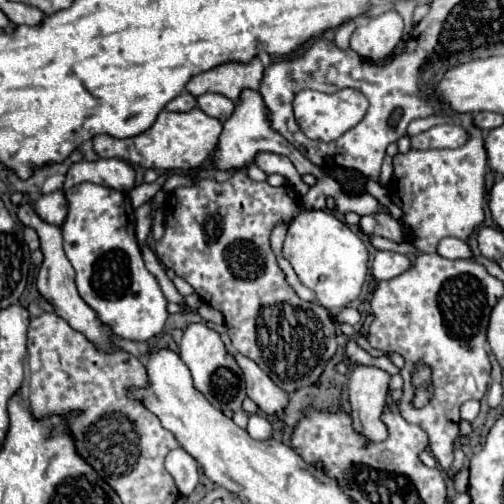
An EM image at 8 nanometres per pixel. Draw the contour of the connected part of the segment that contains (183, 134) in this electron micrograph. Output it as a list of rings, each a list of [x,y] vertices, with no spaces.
[[[194,108],[190,112],[162,110],[156,122],[138,136],[112,138],[104,134],[104,136],[94,136],[92,144],[100,158],[122,158],[142,168],[154,168],[154,170],[188,170],[200,166],[204,160],[210,158],[212,150],[216,148],[220,132],[222,132],[222,122],[210,118],[200,108]]]

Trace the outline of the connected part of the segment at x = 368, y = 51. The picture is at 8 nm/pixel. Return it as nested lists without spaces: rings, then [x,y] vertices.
[[[386,12],[382,16],[374,16],[360,24],[352,38],[350,48],[372,62],[384,60],[400,42],[404,32],[404,22],[398,12]]]

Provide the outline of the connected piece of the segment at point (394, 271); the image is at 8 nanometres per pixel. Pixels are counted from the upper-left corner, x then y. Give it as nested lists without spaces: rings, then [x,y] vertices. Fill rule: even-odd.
[[[378,252],[372,264],[372,274],[374,278],[380,280],[392,280],[396,276],[400,276],[402,272],[406,272],[410,268],[410,260],[404,254],[396,254],[396,252]]]

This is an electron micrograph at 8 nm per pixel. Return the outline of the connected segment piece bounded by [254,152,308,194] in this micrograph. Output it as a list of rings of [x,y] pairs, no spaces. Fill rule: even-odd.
[[[258,152],[256,158],[254,158],[254,164],[260,166],[266,174],[280,174],[280,176],[288,178],[292,188],[298,194],[308,192],[308,186],[302,182],[300,174],[296,172],[296,168],[290,164],[290,160],[286,156],[280,156],[280,154],[274,154],[274,152]]]

